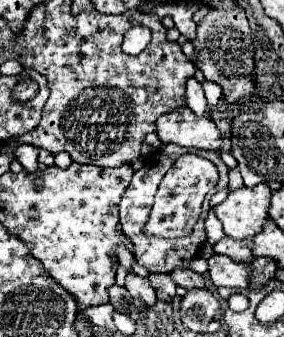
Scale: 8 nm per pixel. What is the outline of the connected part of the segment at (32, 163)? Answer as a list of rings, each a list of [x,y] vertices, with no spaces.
[[[24,144],[20,148],[16,148],[16,158],[20,160],[20,164],[24,166],[24,170],[28,172],[36,172],[38,170],[38,150],[36,148],[26,148]]]

